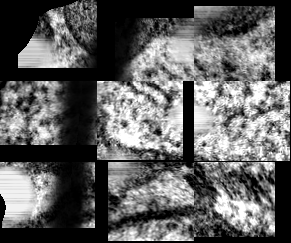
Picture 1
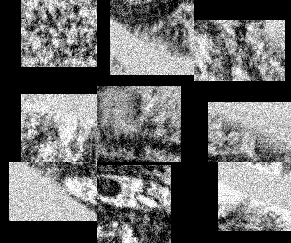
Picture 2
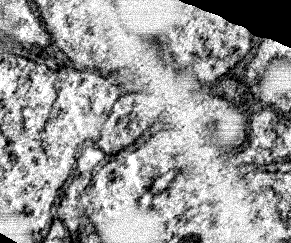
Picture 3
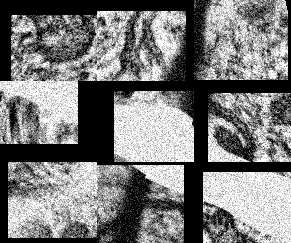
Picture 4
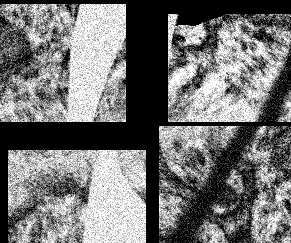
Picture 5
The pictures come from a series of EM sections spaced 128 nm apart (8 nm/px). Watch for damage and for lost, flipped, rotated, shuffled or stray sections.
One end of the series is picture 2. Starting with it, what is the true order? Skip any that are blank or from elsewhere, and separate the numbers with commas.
2, 3, 1, 4, 5

